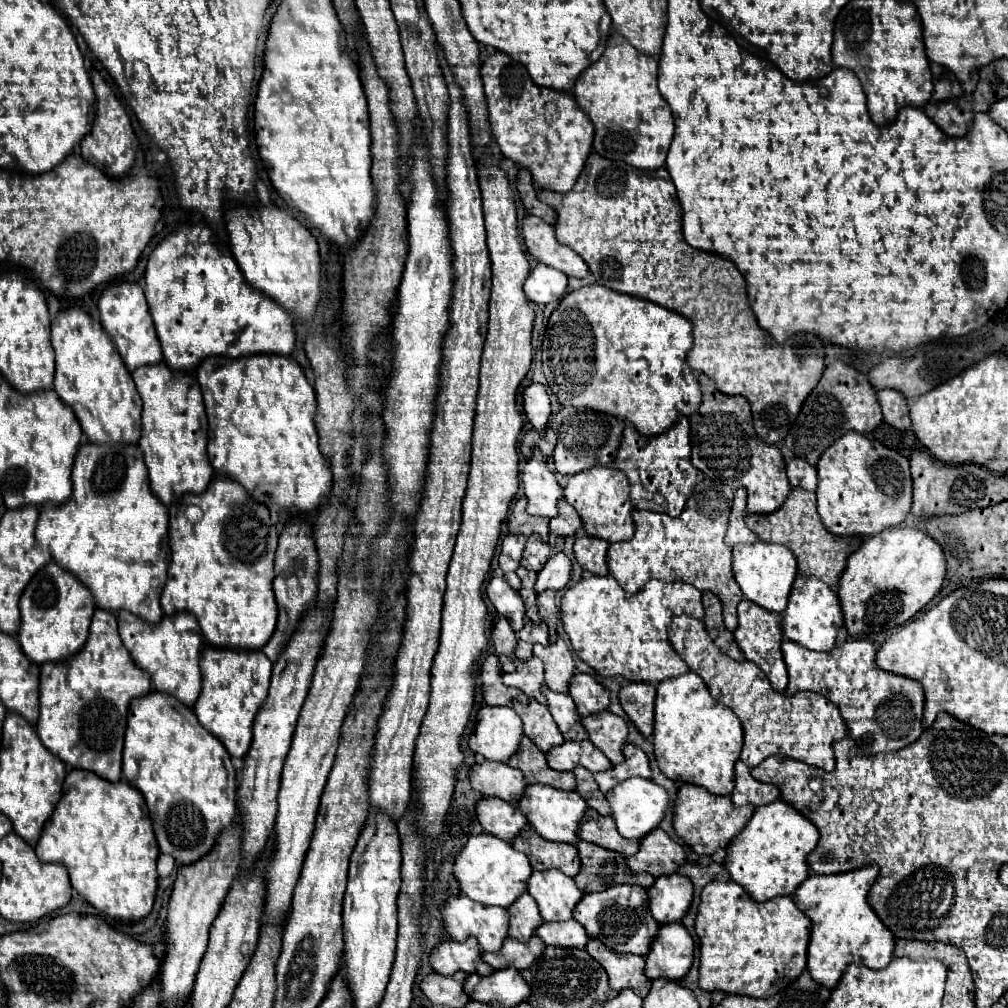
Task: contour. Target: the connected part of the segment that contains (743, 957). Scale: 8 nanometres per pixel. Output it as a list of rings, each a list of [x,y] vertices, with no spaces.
[[[709,882],[701,892],[701,904],[695,918],[695,932],[701,944],[699,956],[699,988],[713,992],[721,990],[725,994],[745,994],[751,998],[769,998],[791,982],[795,982],[807,966],[807,944],[811,936],[809,918],[795,908],[791,896],[773,898],[767,902],[755,902],[747,892],[735,882]]]

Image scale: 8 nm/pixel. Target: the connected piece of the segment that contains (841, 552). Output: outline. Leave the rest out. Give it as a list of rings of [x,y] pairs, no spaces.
[[[793,488],[791,494],[787,496],[785,504],[769,514],[769,516],[761,516],[761,514],[747,514],[745,524],[749,530],[753,530],[759,540],[763,542],[777,542],[787,546],[795,558],[797,558],[797,566],[799,572],[803,576],[817,576],[819,580],[823,580],[825,584],[829,584],[831,590],[837,588],[837,582],[845,570],[847,558],[861,546],[861,538],[859,536],[835,536],[831,532],[825,530],[825,526],[819,520],[817,514],[817,504],[815,504],[815,494],[813,492],[805,492],[803,488]]]

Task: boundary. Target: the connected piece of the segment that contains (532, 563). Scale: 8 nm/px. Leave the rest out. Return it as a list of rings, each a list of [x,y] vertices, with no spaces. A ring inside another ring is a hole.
[[[531,534],[527,538],[527,544],[525,544],[525,550],[523,550],[523,558],[521,558],[521,566],[533,570],[533,572],[539,572],[543,568],[543,564],[551,558],[553,550],[549,544],[545,544],[539,534]]]

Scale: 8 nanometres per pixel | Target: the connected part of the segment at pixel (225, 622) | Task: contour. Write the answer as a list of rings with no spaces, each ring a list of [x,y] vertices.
[[[215,474],[205,492],[183,494],[181,498],[171,502],[169,512],[171,512],[169,522],[171,564],[167,582],[161,592],[163,612],[167,616],[173,616],[183,610],[195,614],[197,622],[201,624],[203,636],[217,648],[235,648],[235,650],[263,648],[277,624],[277,602],[271,582],[275,578],[273,558],[279,534],[275,524],[271,522],[267,506],[253,500],[235,478]]]

